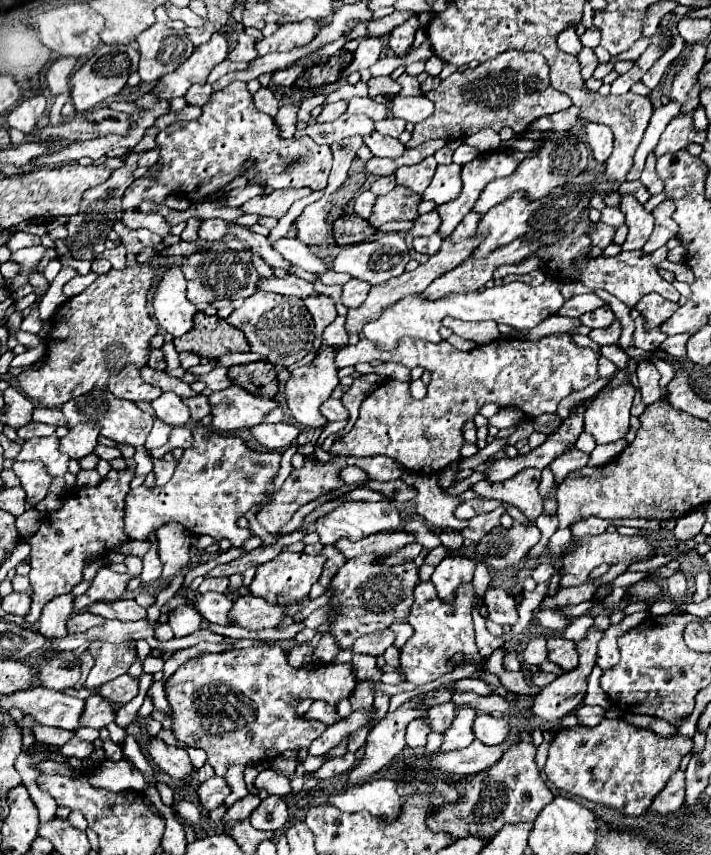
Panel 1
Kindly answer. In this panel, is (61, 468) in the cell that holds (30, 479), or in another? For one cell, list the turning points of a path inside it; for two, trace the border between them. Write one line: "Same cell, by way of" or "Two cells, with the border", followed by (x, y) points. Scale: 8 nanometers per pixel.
Two cells, with the border (16, 460), (22, 462), (40, 461), (48, 469), (49, 475), (52, 475), (52, 478)

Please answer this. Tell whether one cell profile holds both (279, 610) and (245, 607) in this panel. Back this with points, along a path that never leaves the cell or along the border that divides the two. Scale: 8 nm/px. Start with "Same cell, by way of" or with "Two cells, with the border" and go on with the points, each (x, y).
Same cell, by way of (262, 611)

